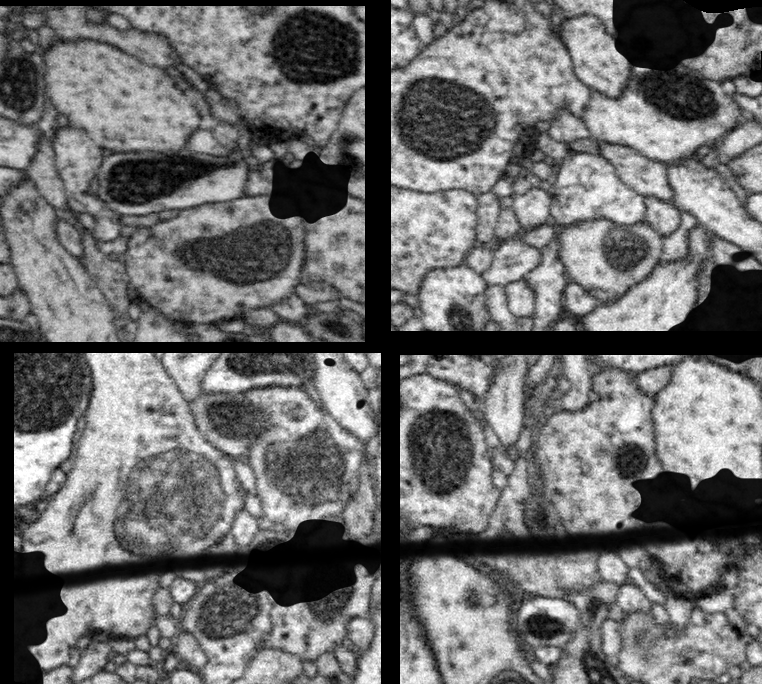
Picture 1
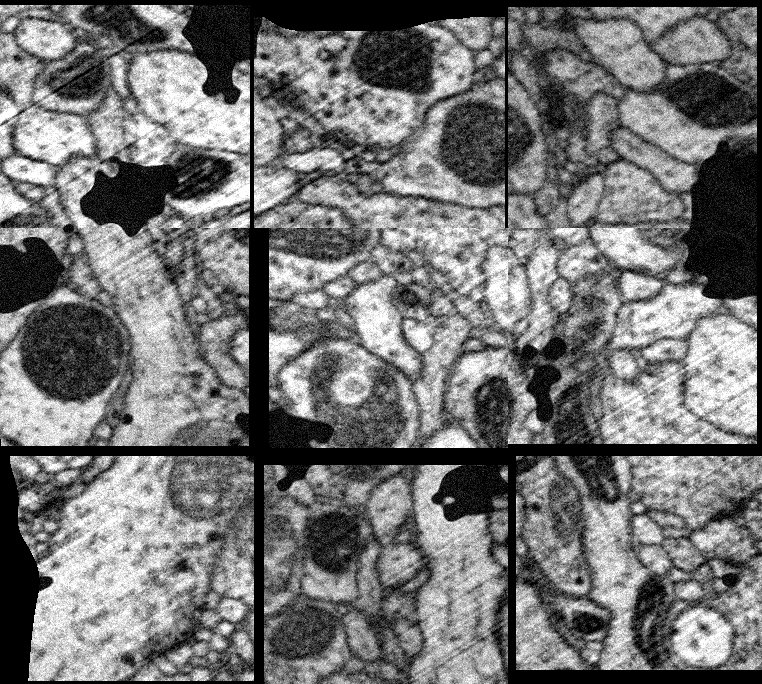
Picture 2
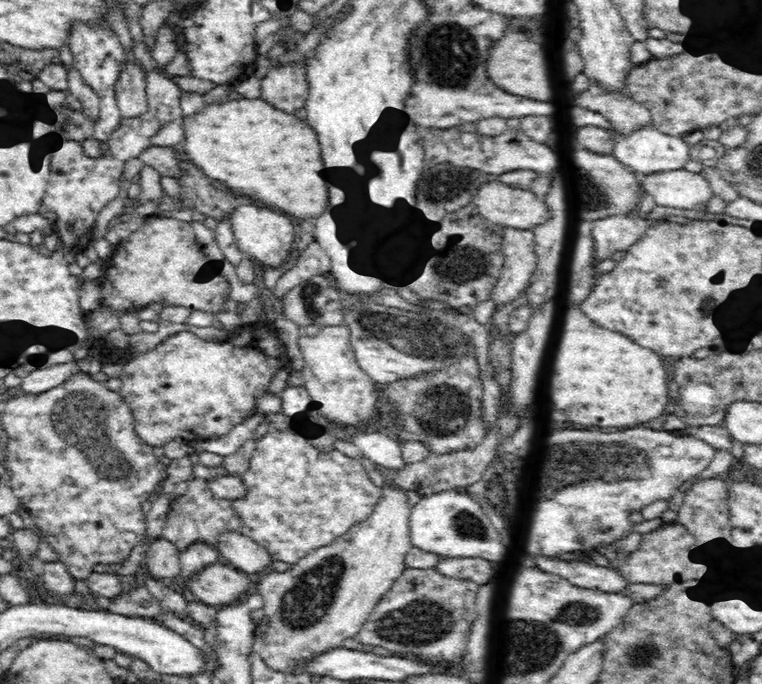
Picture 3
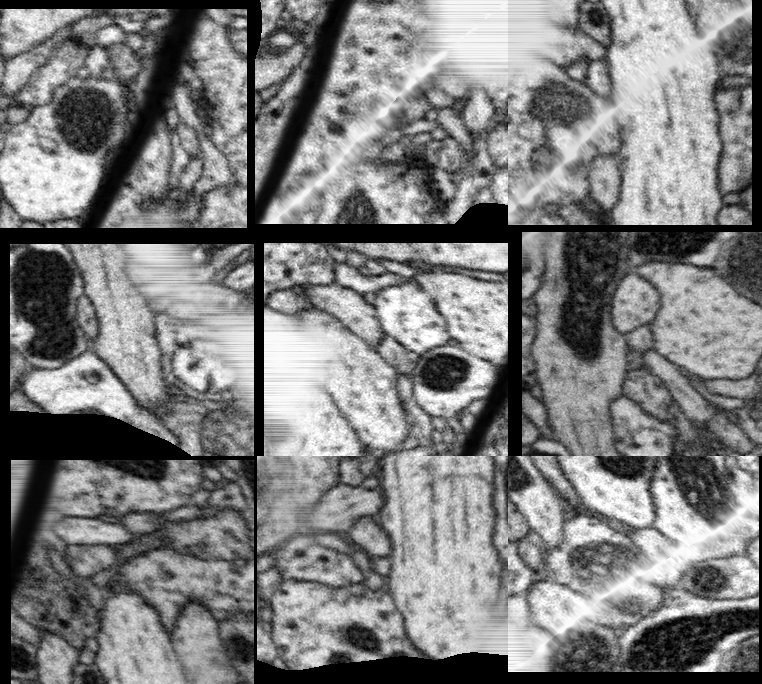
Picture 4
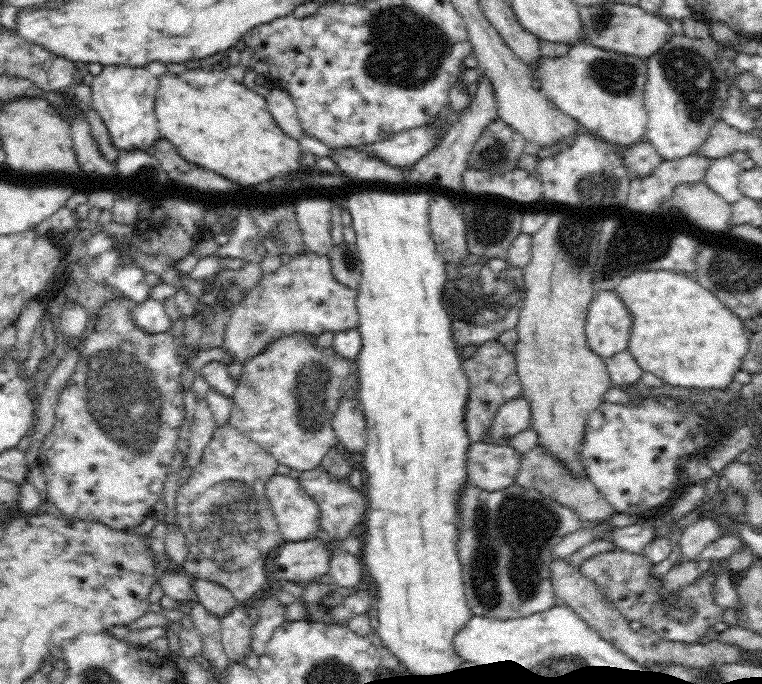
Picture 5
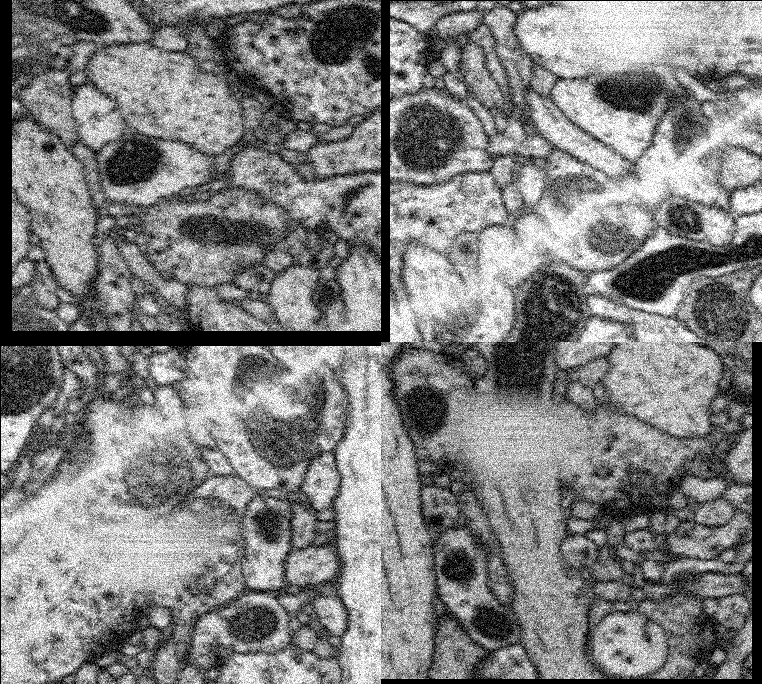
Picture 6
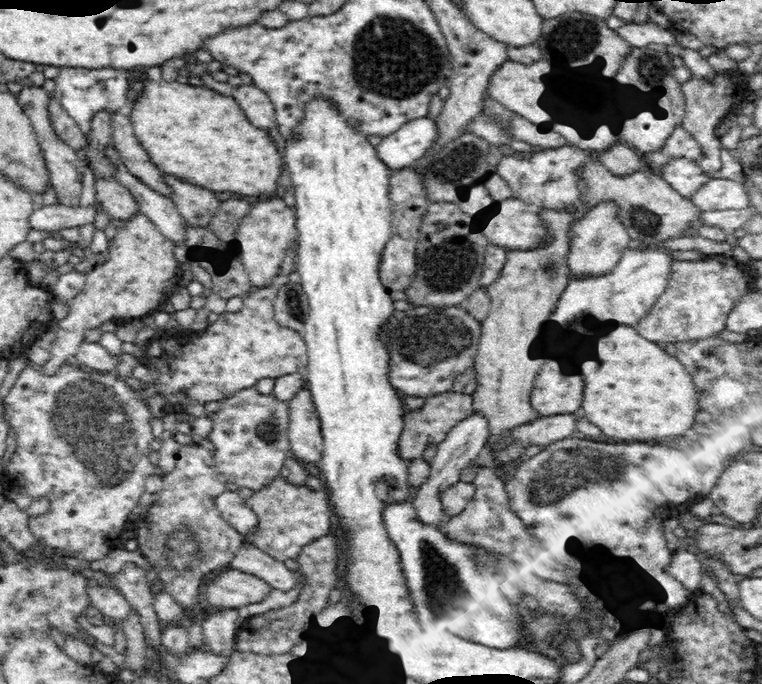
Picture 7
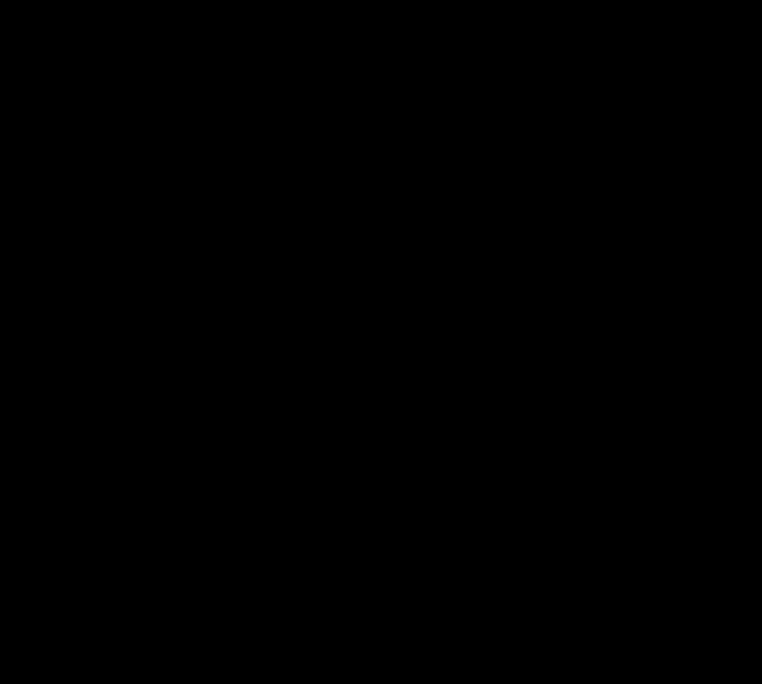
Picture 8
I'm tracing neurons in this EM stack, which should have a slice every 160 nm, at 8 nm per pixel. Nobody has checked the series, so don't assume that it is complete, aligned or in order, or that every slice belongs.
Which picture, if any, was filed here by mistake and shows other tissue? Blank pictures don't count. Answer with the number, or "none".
none

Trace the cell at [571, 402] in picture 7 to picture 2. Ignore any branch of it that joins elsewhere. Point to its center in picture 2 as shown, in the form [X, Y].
[675, 312]

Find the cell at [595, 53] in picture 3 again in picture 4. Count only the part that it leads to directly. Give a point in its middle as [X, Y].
[692, 497]

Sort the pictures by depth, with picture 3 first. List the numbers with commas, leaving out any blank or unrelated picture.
3, 7, 5, 4, 6, 2, 1

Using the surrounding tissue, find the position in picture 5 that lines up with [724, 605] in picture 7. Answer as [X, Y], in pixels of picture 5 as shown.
[761, 559]

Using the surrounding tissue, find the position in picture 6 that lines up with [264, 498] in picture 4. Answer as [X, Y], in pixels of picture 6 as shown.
[216, 563]

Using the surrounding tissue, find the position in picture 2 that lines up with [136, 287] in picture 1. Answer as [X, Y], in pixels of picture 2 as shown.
[207, 262]

